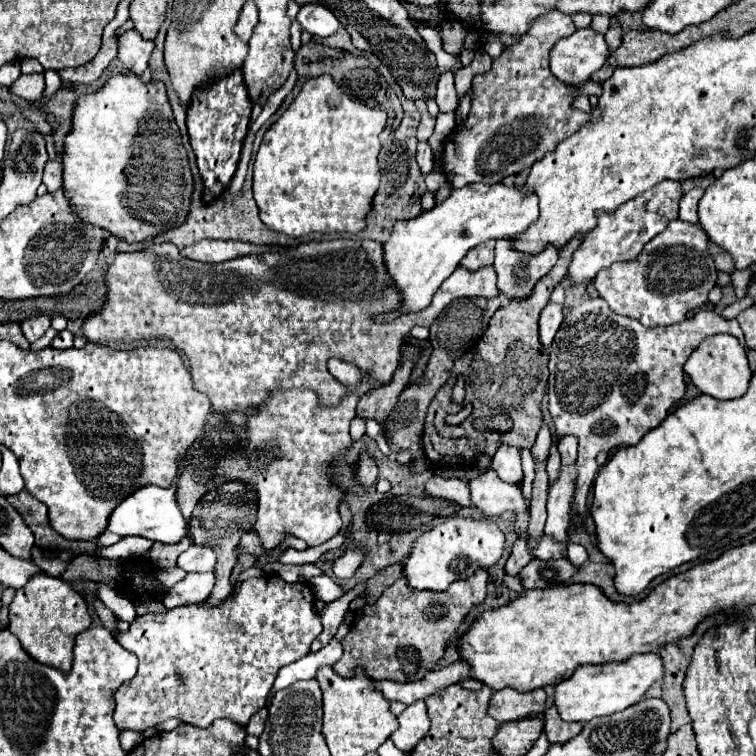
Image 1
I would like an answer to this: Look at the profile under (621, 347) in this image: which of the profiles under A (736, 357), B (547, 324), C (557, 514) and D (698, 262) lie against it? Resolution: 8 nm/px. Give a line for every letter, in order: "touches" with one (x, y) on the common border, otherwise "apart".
A: touches (704, 339)
B: touches (558, 329)
C: touches (573, 488)
D: touches (640, 321)

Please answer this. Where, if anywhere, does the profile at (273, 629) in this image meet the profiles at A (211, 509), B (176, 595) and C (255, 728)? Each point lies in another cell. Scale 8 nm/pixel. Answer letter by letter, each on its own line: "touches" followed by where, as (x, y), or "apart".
A: touches (220, 604)
B: touches (186, 604)
C: touches (254, 713)

